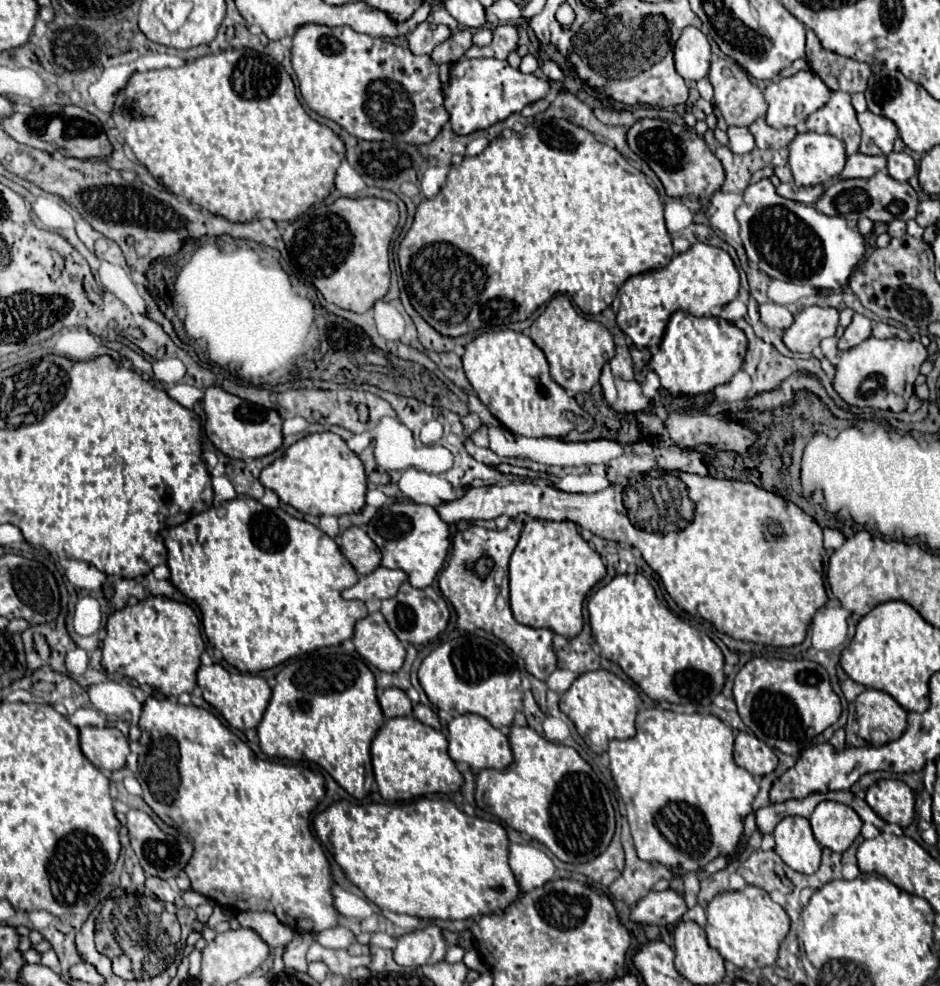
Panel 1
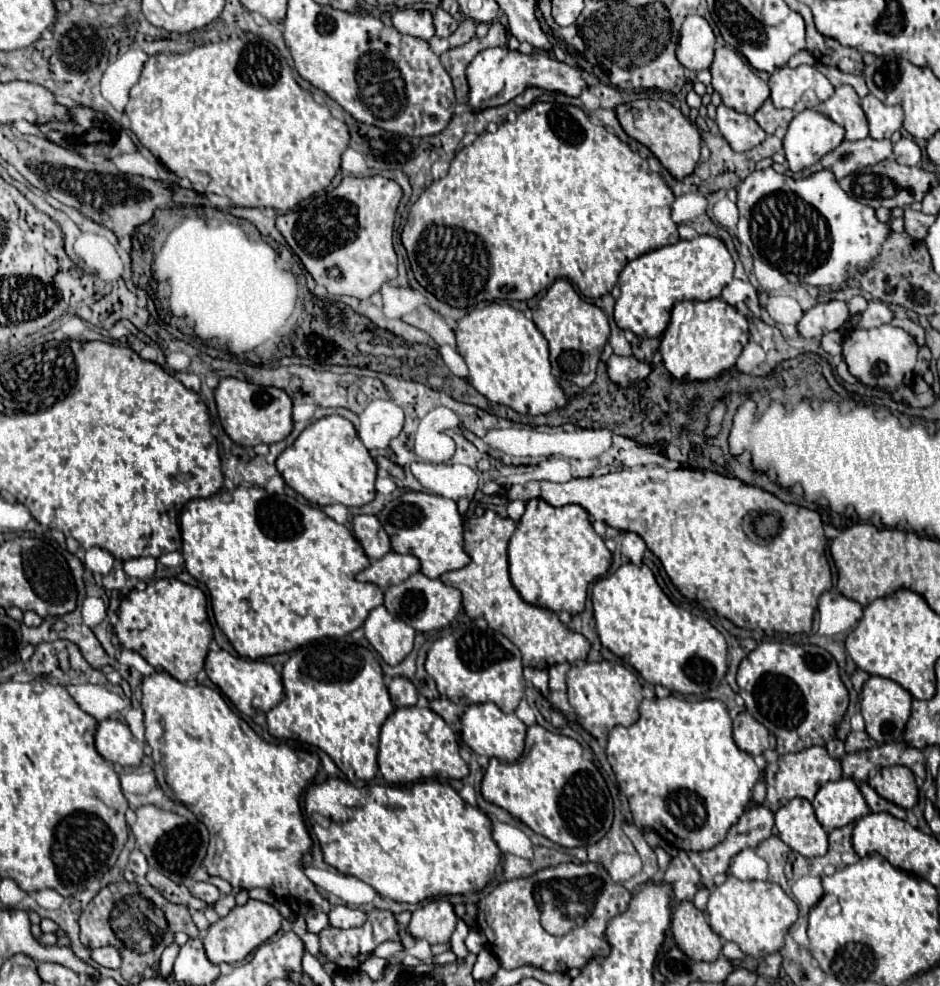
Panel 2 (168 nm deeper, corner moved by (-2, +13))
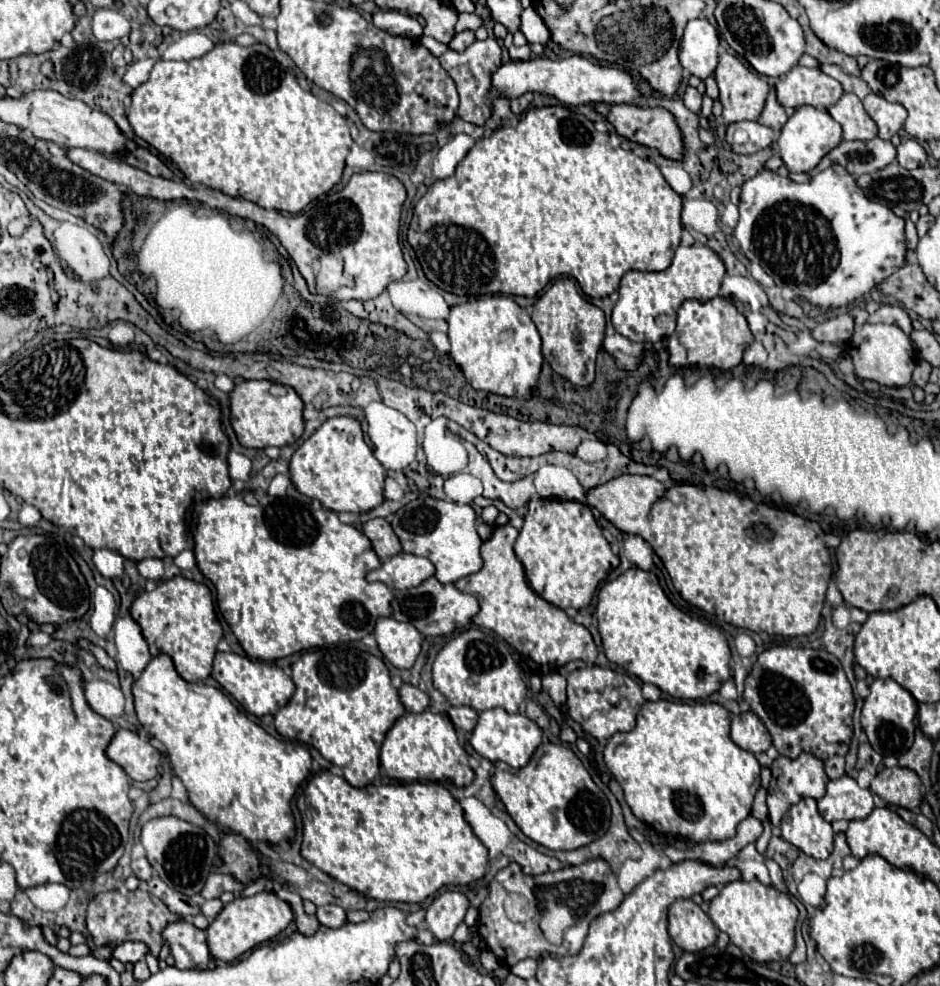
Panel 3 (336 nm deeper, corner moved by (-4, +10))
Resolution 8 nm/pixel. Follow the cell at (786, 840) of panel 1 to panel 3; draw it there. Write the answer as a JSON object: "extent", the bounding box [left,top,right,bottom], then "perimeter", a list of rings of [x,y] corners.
{"extent":[782,799,832,859],"perimeter":[[[802,799],[782,817],[782,837],[814,859],[826,859],[832,853],[832,825],[820,817],[814,799]]]}

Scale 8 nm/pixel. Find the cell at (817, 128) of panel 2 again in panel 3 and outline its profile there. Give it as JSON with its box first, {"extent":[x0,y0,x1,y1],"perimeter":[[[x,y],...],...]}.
{"extent":[776,105,842,173],"perimeter":[[[802,105],[786,121],[776,143],[780,147],[780,157],[782,157],[784,165],[788,167],[788,171],[804,173],[804,171],[812,171],[820,163],[820,159],[828,151],[832,151],[840,141],[842,141],[842,129],[836,121],[832,121],[828,111],[822,111],[822,109],[816,109],[810,105]]]}

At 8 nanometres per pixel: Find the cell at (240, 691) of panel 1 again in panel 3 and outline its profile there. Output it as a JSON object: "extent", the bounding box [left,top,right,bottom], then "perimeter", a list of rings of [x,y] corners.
{"extent":[212,651,294,717],"perimeter":[[[232,651],[216,653],[212,677],[242,705],[244,711],[248,711],[256,717],[276,713],[278,709],[282,709],[288,703],[288,699],[294,693],[292,679],[280,667],[276,667],[272,663],[264,663],[264,661],[254,661],[250,657],[236,655]]]}

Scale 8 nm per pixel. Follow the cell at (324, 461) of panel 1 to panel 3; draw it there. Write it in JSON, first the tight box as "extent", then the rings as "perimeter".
{"extent":[290,417,386,513],"perimeter":[[[332,417],[300,445],[290,461],[290,479],[294,487],[336,513],[366,513],[384,501],[386,469],[376,461],[364,441],[360,421],[354,417]]]}

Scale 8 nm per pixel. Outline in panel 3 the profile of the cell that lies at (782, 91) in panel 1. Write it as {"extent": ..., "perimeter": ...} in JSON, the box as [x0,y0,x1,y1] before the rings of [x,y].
{"extent":[776,65,842,109],"perimeter":[[[794,65],[776,83],[778,101],[784,107],[812,105],[816,109],[830,109],[842,95],[842,85],[830,75],[822,73],[818,67],[808,69]]]}

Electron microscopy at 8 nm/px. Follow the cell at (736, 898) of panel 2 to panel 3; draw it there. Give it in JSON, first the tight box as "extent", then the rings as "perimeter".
{"extent":[710,881,798,963],"perimeter":[[[732,881],[710,901],[710,919],[728,933],[730,943],[740,947],[756,963],[786,961],[794,949],[794,925],[798,909],[790,897],[772,885],[760,881]]]}

